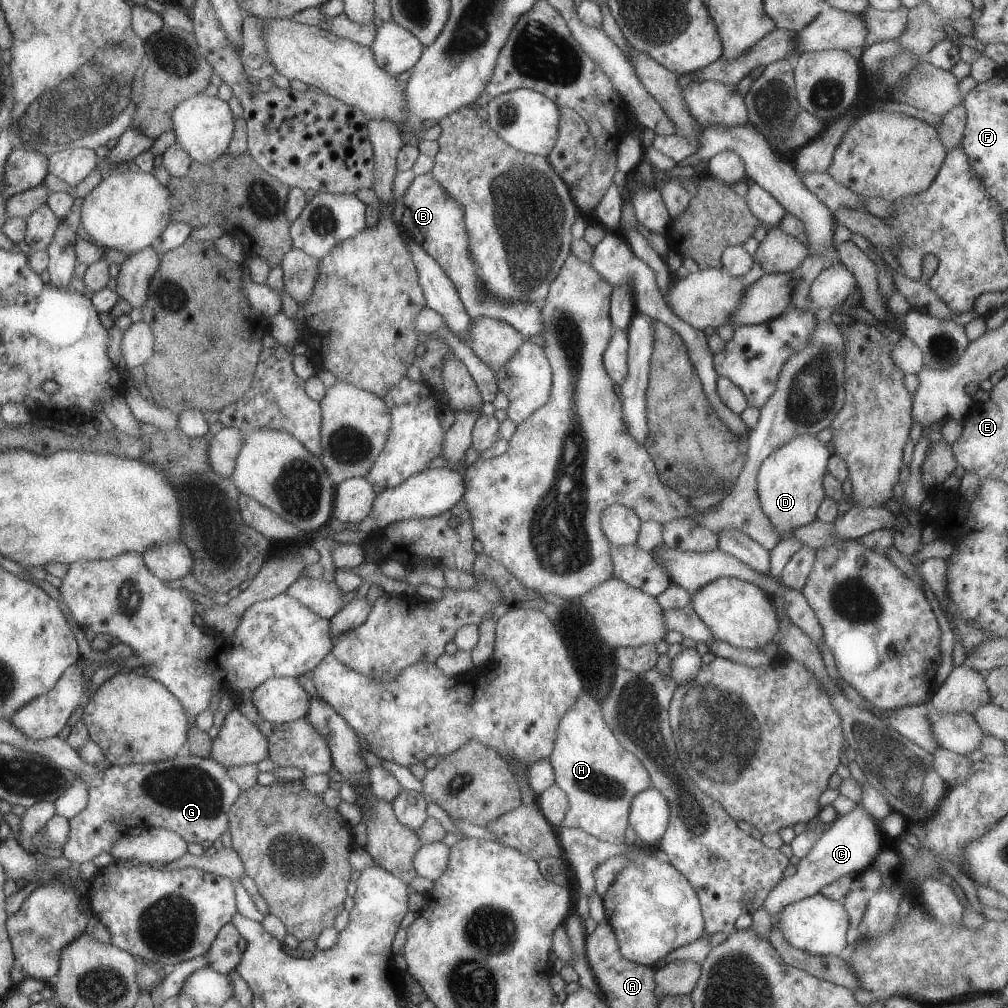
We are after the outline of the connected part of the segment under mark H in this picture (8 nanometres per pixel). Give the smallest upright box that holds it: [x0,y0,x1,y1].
[549,692,651,847]

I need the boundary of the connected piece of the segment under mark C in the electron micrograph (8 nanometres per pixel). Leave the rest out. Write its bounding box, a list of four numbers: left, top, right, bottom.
[763,806,882,916]

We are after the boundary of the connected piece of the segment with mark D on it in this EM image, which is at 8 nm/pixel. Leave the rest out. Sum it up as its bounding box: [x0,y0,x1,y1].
[757,435,832,538]

